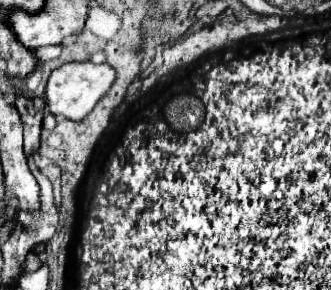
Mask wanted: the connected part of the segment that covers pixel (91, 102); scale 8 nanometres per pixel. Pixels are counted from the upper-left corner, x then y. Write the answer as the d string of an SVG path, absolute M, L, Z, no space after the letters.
M90 61L66 63L52 71L48 85L46 85L46 101L54 115L64 115L66 119L80 121L108 93L108 89L112 87L114 81L116 81L116 71L108 63L102 63L102 65L96 65Z

